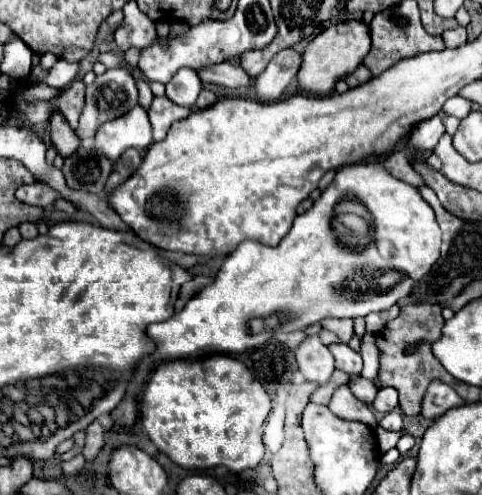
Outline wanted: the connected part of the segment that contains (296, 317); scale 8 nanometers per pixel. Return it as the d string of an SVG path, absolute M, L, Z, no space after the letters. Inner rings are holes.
M380 162L340 168L332 184L308 212L294 220L290 232L276 248L252 240L240 242L224 260L216 274L216 282L202 288L170 320L146 328L146 336L156 348L134 368L124 400L110 412L112 426L134 426L138 398L132 388L160 362L182 358L198 360L210 354L242 354L254 346L266 344L278 330L294 332L324 318L358 318L368 316L370 312L388 310L402 296L408 296L412 286L420 282L440 258L440 236L442 232L434 218L434 210L422 200L418 190L390 176ZM348 194L360 198L374 220L374 244L368 246L366 252L341 244L332 228L335 207ZM376 270L404 270L408 280L398 282L386 292L368 290L368 294L358 294L358 290L350 288L350 282L356 282L354 278L372 278ZM272 314L280 316L276 330L250 330L250 320L264 320Z

